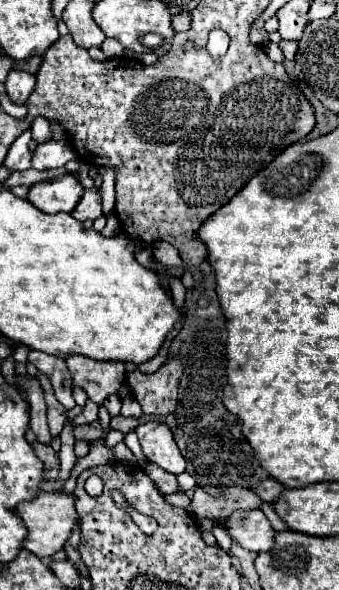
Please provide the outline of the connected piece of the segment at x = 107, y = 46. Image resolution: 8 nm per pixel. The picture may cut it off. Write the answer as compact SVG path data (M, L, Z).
M106 38L102 44L100 44L100 50L104 52L106 58L118 58L124 54L124 48L120 42L116 42L116 39Z

